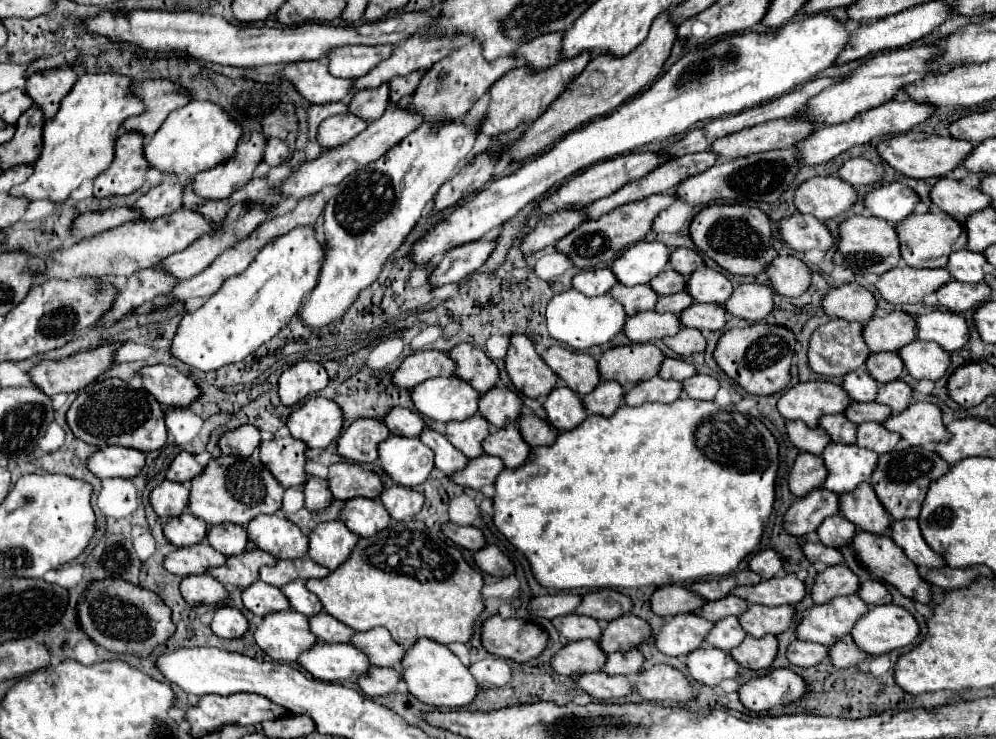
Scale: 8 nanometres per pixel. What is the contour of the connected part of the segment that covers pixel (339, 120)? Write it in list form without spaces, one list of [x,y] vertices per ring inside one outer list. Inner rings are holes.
[[[345,113],[345,115],[333,115],[329,119],[325,119],[321,125],[319,125],[319,131],[317,131],[317,143],[323,147],[323,149],[333,149],[337,145],[343,145],[347,143],[349,139],[357,137],[363,129],[367,127],[367,121],[351,115],[351,113]]]

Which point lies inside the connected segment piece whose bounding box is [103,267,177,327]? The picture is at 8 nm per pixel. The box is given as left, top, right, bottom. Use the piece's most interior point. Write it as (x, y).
(143, 286)

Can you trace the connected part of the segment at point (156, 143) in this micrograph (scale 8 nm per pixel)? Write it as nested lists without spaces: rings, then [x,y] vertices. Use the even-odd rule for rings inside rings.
[[[191,101],[189,105],[173,111],[161,129],[147,139],[145,157],[151,169],[171,175],[197,175],[205,169],[213,169],[221,161],[233,157],[237,141],[241,137],[241,127],[227,117],[227,113],[209,101]]]

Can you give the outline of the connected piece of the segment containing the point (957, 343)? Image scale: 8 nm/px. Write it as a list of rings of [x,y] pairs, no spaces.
[[[931,311],[927,315],[917,317],[921,341],[935,341],[945,351],[957,351],[969,341],[969,327],[967,321],[953,311]]]

